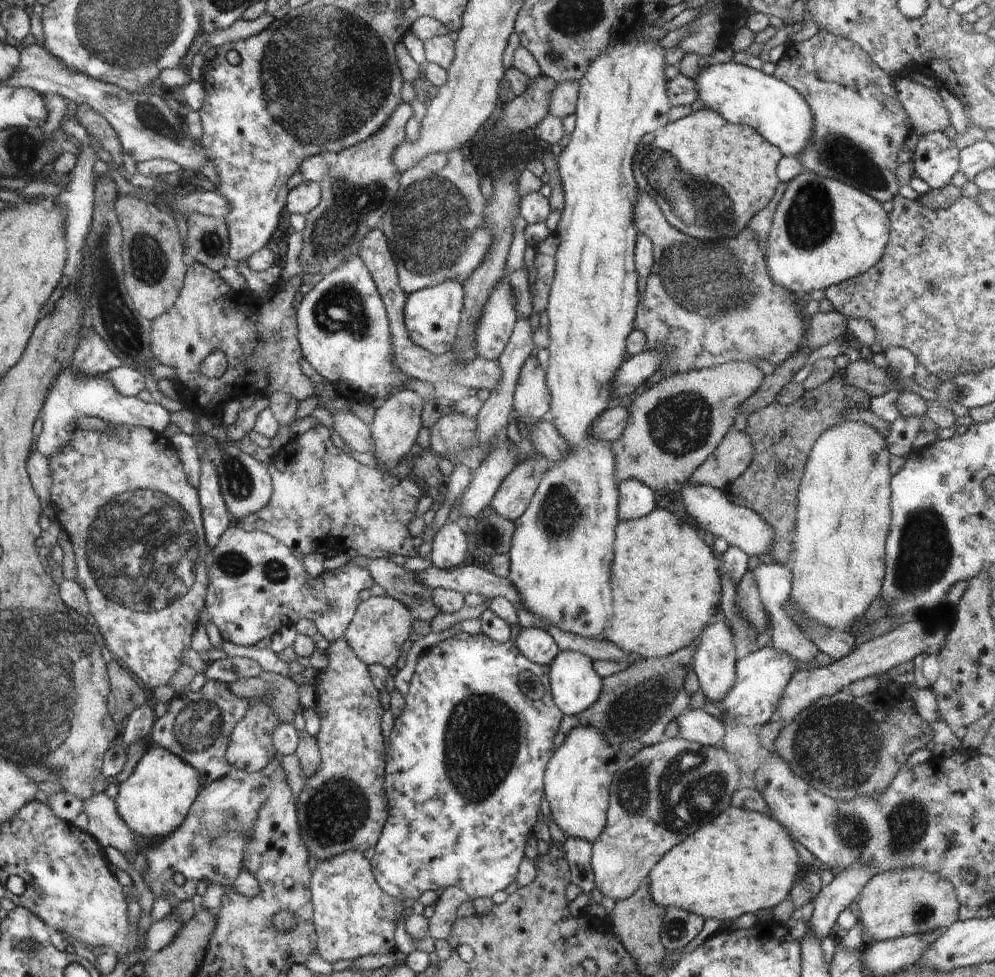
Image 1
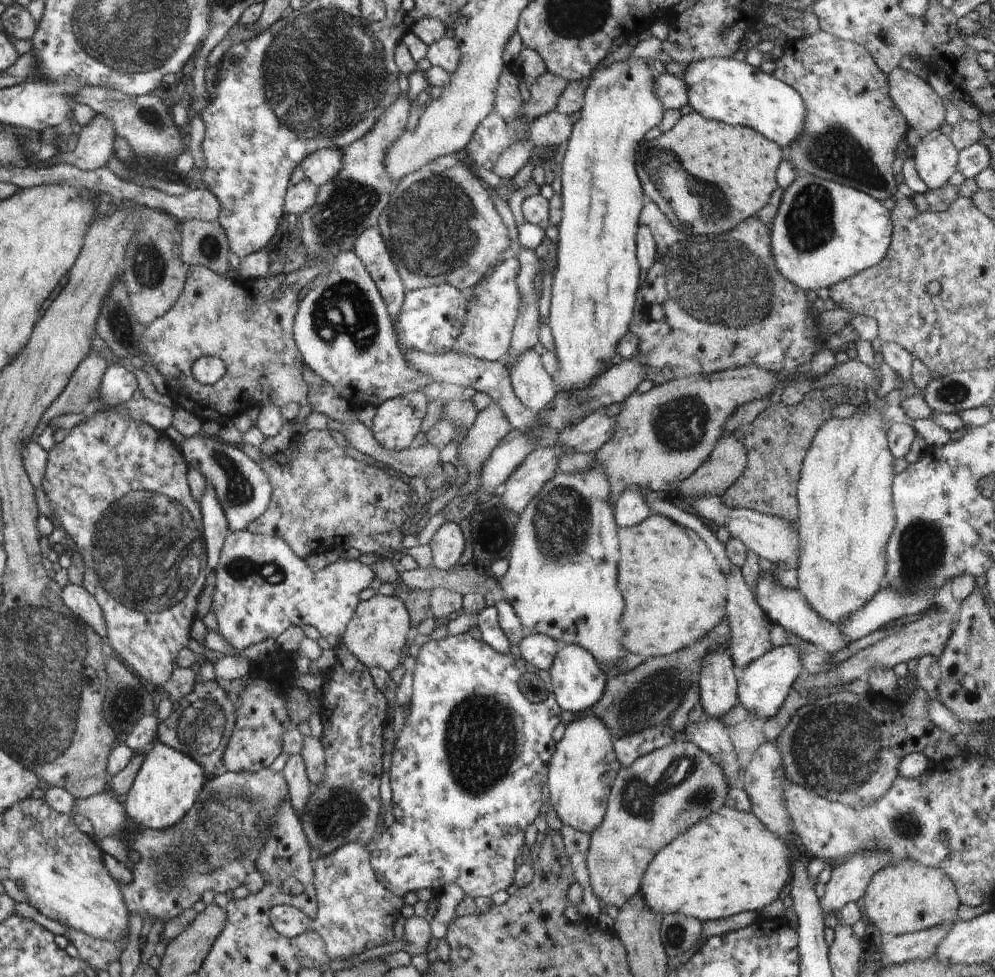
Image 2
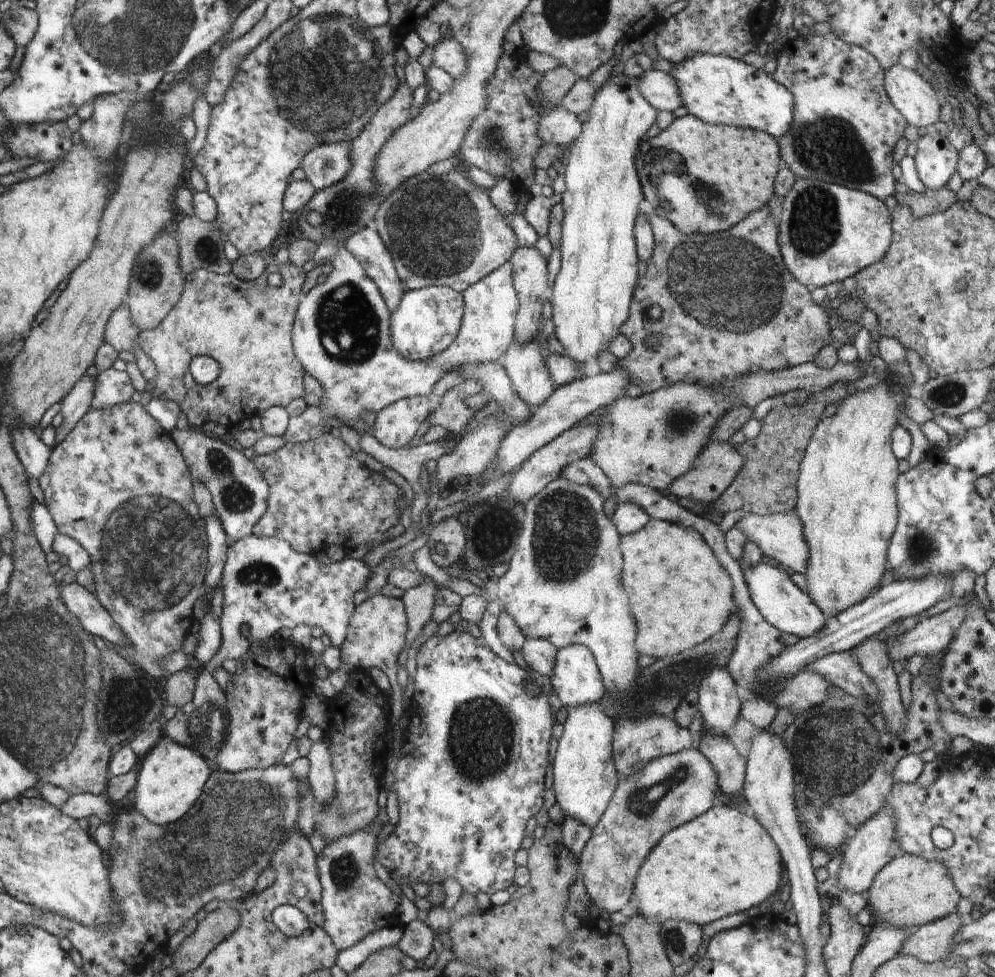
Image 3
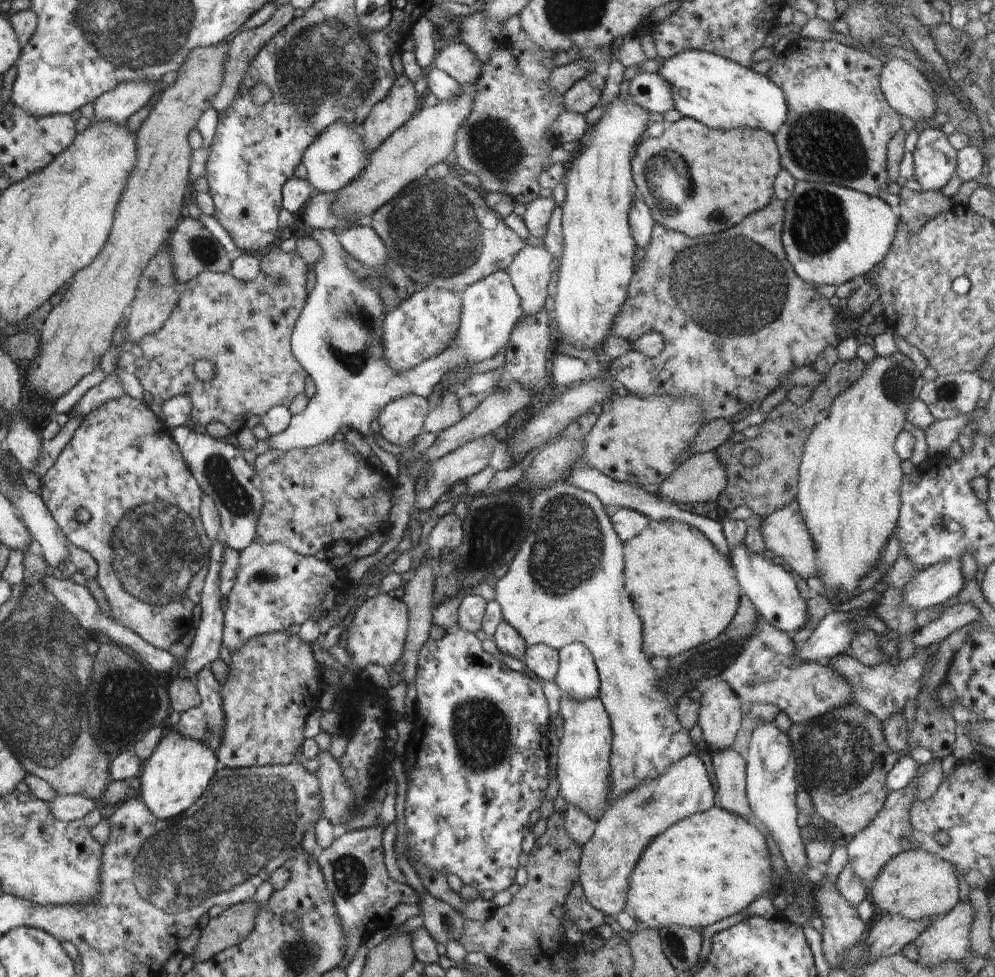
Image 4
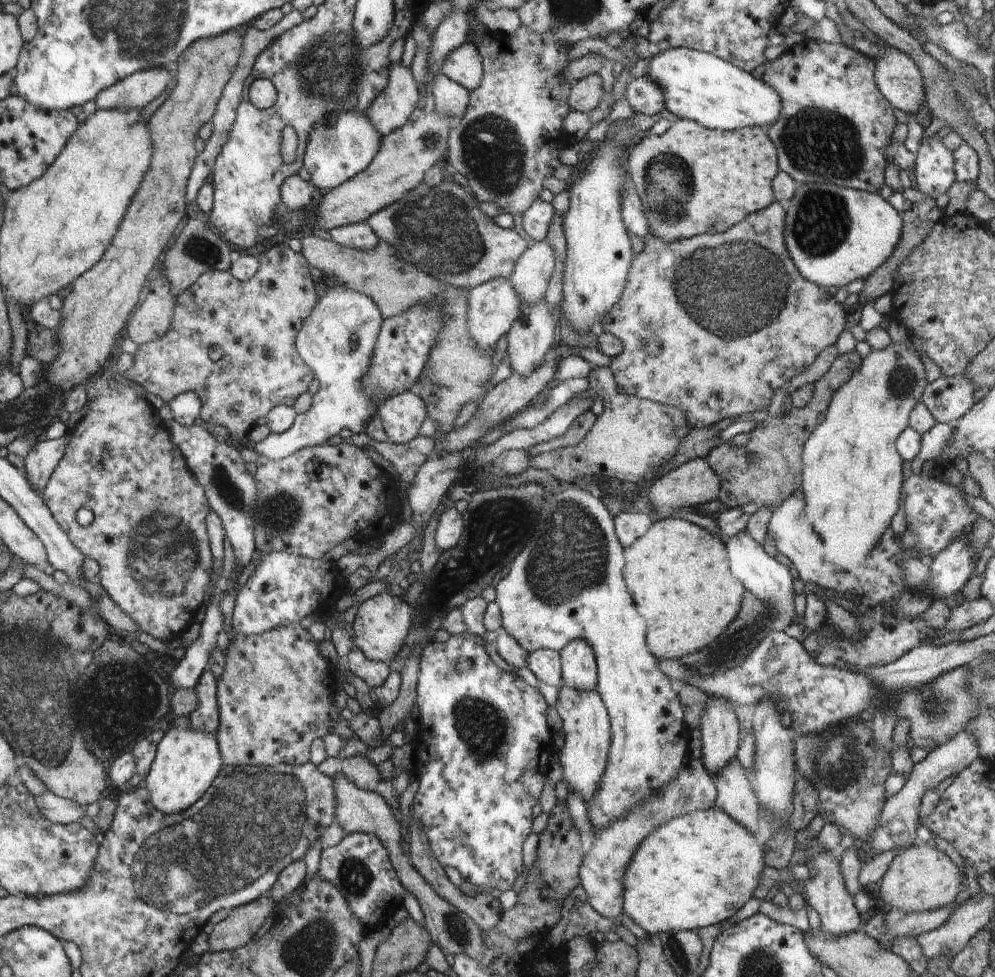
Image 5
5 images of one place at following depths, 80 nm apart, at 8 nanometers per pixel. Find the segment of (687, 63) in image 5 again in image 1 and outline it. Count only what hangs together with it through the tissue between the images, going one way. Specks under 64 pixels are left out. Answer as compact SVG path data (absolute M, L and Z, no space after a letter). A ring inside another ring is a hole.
M735 61L705 65L698 75L692 79L697 86L696 104L700 108L717 112L727 123L746 125L755 129L772 146L779 148L782 155L796 155L803 150L810 140L813 129L813 114L804 97L783 80L774 75L767 75L761 70Z

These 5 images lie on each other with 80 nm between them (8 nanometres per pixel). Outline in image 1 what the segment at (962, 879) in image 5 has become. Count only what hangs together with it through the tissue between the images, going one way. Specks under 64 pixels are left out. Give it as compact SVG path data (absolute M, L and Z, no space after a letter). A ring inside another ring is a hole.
M922 867L876 873L862 889L855 910L867 939L885 941L947 929L958 921L960 903L953 884L938 873Z

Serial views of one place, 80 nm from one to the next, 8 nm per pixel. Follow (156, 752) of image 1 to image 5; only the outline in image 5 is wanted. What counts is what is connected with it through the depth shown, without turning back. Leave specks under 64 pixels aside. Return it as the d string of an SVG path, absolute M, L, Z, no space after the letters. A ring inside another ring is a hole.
M173 725L168 728L157 746L155 759L151 764L147 777L143 780L142 786L149 792L152 804L166 815L178 814L193 806L201 796L209 790L212 780L217 778L223 766L220 744L217 735L211 732L204 732L192 727L181 727Z

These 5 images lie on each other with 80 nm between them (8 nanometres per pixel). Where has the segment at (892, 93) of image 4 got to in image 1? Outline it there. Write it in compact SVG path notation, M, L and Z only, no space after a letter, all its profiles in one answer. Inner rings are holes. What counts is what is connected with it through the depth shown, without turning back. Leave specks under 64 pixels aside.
M910 73L893 80L897 90L896 98L910 119L912 131L921 137L931 132L943 132L948 128L949 109L946 110L944 97L939 90L913 81Z

